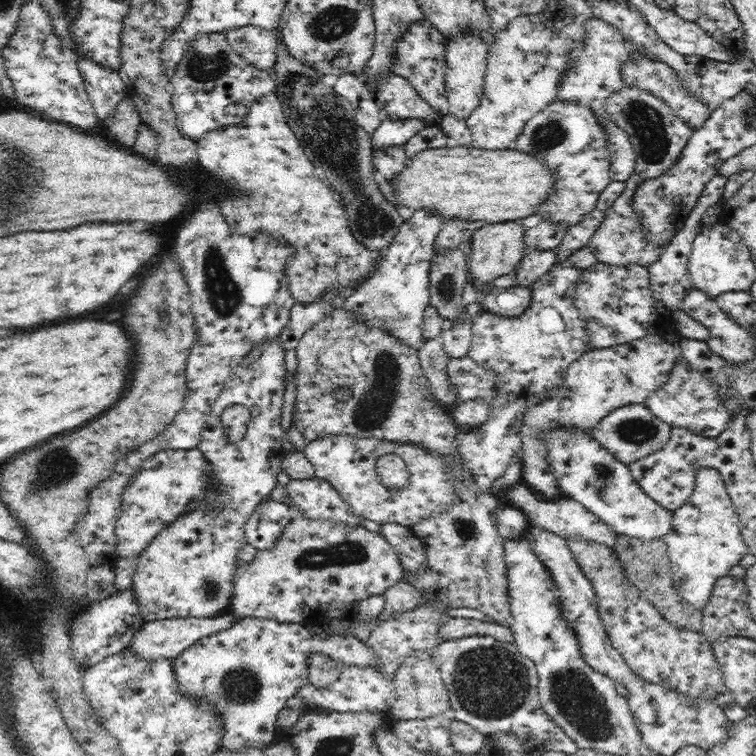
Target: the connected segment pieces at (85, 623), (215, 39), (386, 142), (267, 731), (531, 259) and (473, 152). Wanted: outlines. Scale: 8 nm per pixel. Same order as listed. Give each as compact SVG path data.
M133 588L118 591L100 602L88 604L88 610L72 622L71 649L75 662L85 669L129 647L134 635L145 624L140 612Z
M200 33L188 46L169 79L171 103L181 133L194 141L210 130L220 130L244 121L252 102L275 92L272 70L249 68L248 63L230 46L225 33Z
M385 117L380 127L370 136L370 142L373 149L388 149L392 146L405 147L410 138L428 126L430 123L416 118Z
M246 617L238 619L234 627L228 628L228 630L222 630L222 632L210 635L209 637L201 638L200 641L196 642L196 644L189 646L184 650L180 657L174 659L174 672L182 694L185 694L188 698L193 698L194 700L196 700L196 698L197 700L207 700L207 702L211 702L211 704L217 708L217 712L219 712L223 722L224 730L224 734L222 734L221 748L226 748L230 752L240 752L240 750L256 748L256 746L260 746L264 749L265 746L271 744L278 732L275 728L275 722L278 718L278 713L284 708L284 706L286 706L286 700L291 696L295 696L296 692L298 692L304 684L308 684L309 682L306 669L307 659L313 654L312 652L319 652L320 655L324 657L330 657L330 659L334 659L336 663L340 663L342 666L358 666L362 669L367 667L383 669L383 665L379 663L377 655L374 653L374 650L370 649L370 645L368 645L367 641L358 639L354 634L348 634L347 636L328 635L322 637L310 632L309 628L305 626L304 623L282 623L270 619Z
M556 249L526 252L516 268L516 285L532 286L540 276L545 275L557 264Z
M447 146L445 149L422 150L410 160L406 170L394 180L392 204L400 204L414 210L432 208L444 218L460 218L465 221L486 220L489 223L515 221L534 214L536 206L546 202L548 194L557 182L554 170L530 154L516 150L485 150L477 147Z

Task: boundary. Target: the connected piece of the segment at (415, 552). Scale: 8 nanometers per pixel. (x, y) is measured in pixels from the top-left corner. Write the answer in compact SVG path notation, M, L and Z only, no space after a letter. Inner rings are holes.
M384 522L380 526L380 534L398 551L398 557L405 571L416 574L422 565L427 566L426 550L409 527L396 522Z

